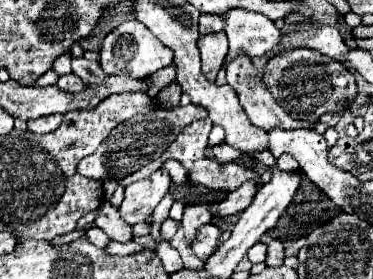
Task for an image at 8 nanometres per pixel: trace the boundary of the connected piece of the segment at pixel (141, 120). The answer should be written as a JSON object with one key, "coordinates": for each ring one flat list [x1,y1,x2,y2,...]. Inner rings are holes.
{"coordinates":[[195,104,177,106,171,110,151,110,149,114,135,116,135,118,119,124,117,130,113,130,109,134,109,138,97,148,95,154,89,154,87,158,83,158,77,166,77,172,87,178,95,178,95,180,103,180,103,178,121,180,123,176,139,170,141,166,153,162,161,152,165,152,167,146,177,138,177,128,183,130,191,122,205,119,207,116,207,110,203,106,195,106]]}

